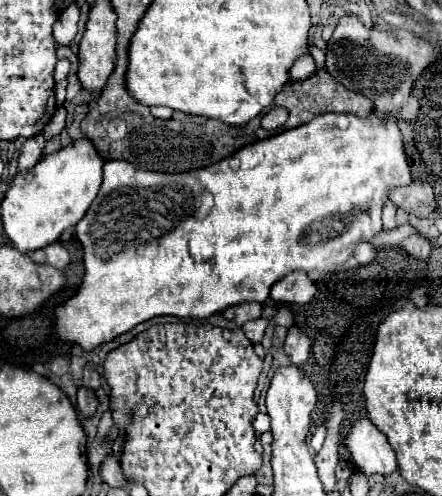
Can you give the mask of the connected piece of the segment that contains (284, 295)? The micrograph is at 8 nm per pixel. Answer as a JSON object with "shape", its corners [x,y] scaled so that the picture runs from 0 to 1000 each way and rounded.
{"shape":[[[665,544],[620,569],[611,601],[620,609],[656,609],[656,613],[697,613],[715,593],[710,565],[688,544]]]}

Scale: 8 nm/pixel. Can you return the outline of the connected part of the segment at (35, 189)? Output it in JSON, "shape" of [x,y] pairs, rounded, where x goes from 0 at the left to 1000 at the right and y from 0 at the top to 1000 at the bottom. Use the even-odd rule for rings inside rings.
{"shape":[[[181,278],[95,315],[77,339],[41,347],[5,403],[5,452],[32,500],[54,512],[77,508],[127,488],[145,464],[172,456],[226,383],[231,335],[235,323],[213,290],[199,278]]]}

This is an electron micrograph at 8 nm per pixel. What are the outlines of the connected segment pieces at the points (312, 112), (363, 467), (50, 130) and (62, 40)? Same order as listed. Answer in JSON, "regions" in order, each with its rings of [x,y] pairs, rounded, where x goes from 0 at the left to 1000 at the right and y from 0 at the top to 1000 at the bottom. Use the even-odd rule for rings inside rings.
{"regions":[[[[738,137],[719,141],[706,157],[697,161],[683,161],[683,165],[652,165],[620,198],[620,210],[629,214],[643,214],[652,218],[656,226],[656,238],[647,246],[647,262],[652,258],[670,258],[670,254],[683,254],[692,246],[701,246],[710,234],[719,230],[738,230],[738,226],[774,226],[774,230],[801,230],[801,234],[814,234],[814,238],[828,238],[842,222],[846,222],[846,210],[824,198],[819,190],[805,190],[805,185],[792,185],[783,181],[774,169],[765,169],[747,145]]],[[[833,843],[801,847],[778,899],[787,903],[801,935],[828,960],[864,956],[878,960],[900,948],[891,907],[878,899],[873,883]]],[[[133,214],[127,230],[118,236],[118,246],[100,258],[100,274],[104,282],[118,282],[122,274],[131,274],[147,258],[152,224],[143,214]]],[[[172,4],[163,12],[154,12],[127,40],[122,48],[122,81],[136,89],[136,93],[158,93],[167,73],[172,73],[172,48],[176,48],[176,32],[181,32],[181,20],[172,12]]]]}

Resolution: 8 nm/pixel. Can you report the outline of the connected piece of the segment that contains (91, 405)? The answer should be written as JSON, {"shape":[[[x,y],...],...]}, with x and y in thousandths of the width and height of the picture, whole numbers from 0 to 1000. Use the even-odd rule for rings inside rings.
{"shape":[[[181,778],[176,782],[176,827],[190,835],[190,839],[208,839],[222,823],[222,802],[217,802],[217,790],[208,782],[190,782]]]}

